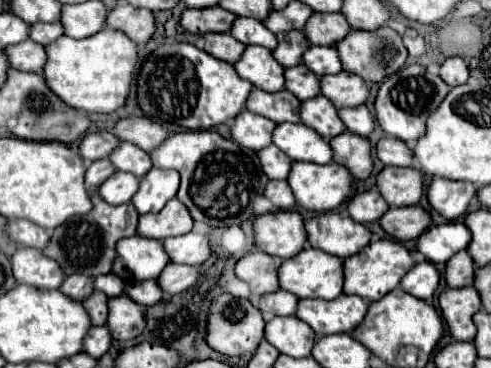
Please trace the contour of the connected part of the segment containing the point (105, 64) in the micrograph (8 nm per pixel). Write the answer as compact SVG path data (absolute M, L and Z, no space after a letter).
M104 27L100 33L86 39L70 39L62 35L44 49L48 57L42 71L44 81L66 105L86 113L112 113L126 103L140 61L136 43L128 41L124 33Z

